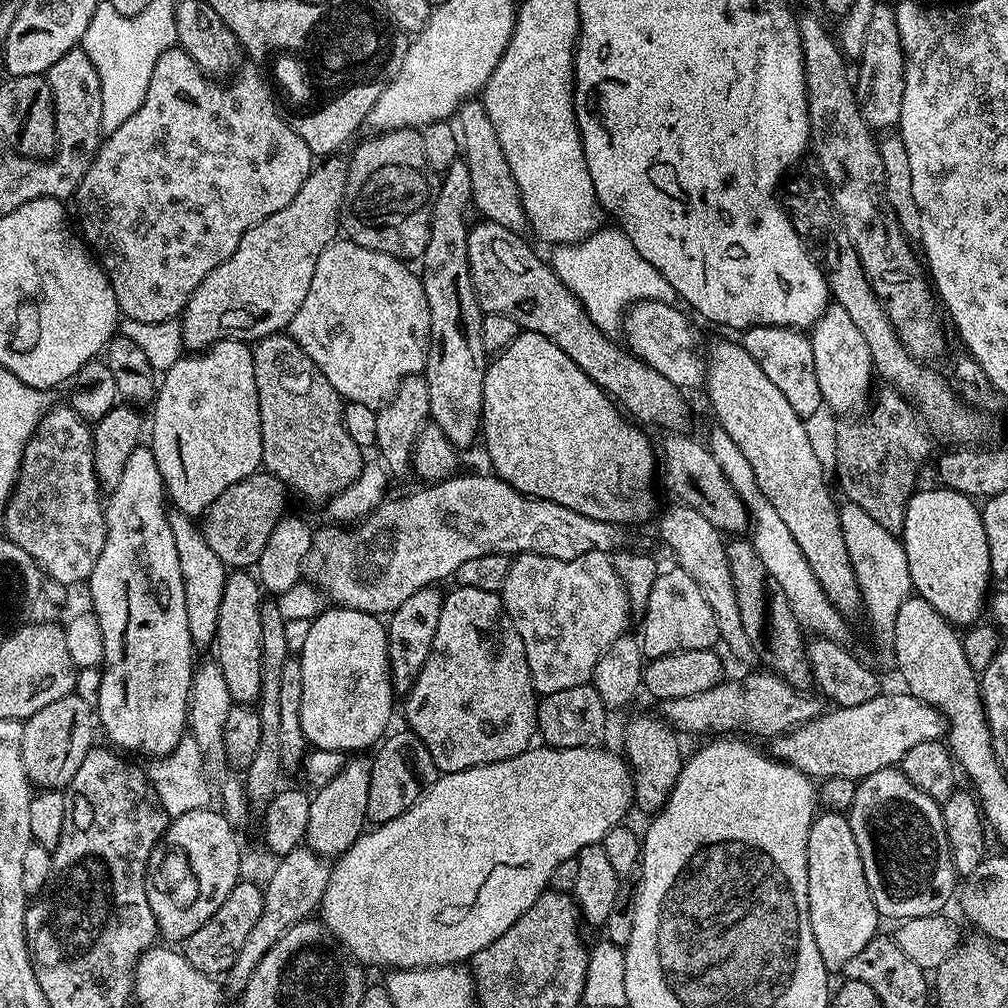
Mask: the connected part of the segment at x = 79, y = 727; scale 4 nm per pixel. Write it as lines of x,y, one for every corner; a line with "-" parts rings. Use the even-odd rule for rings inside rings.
80,694
58,698
58,702
42,706
38,714
23,721
24,729
20,743
22,762
29,781
37,789
67,789
74,774
78,774
78,766
82,766
82,758
86,758
88,751
94,747
92,724
94,728
93,705
89,701
87,704

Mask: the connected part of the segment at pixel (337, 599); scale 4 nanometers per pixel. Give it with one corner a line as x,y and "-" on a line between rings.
453,474
440,483
429,483
427,486
421,487
421,492
412,492
405,500
385,499
380,508
377,508
371,515
363,518
362,522
352,527
344,526
327,526
315,533
312,541
312,549
308,551
308,559
306,561
306,576
309,581
314,582
315,587
333,605
349,608
350,610
360,610
371,616
387,617
394,610
398,610
398,606
402,606
402,602
406,602
406,598
410,598
410,594
414,594
418,590
429,586
439,585
439,580
455,577
458,566
462,566
462,562
470,562
470,558
482,558
486,554
523,554
526,552
536,552
540,556
546,558
558,558
559,560
573,560
582,554
590,554
591,552
606,552
615,554
625,547
624,532
625,529
619,524
607,524
601,520
590,518
586,514
578,514
574,510
570,510
566,506
558,506
558,502
550,502
549,500
540,500
536,496
524,496
518,490
514,490
504,480
495,474
487,474
488,476
460,476

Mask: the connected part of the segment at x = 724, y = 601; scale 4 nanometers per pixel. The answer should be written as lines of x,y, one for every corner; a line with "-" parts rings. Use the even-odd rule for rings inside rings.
679,502
673,503
673,508
668,508
659,513
660,536
664,539
664,544
676,555
675,563
683,572
690,574
694,582
698,585
698,590
702,590
702,598
710,602
710,610
714,610
714,622
718,626
718,640
722,645
728,647
728,652
736,660
741,660
744,664
755,665
758,657
754,646
750,646
750,638
746,638
746,630
742,626
742,614
738,614
738,598
734,598
734,578
730,578
730,562
728,561
728,550
725,537
714,526
710,526
707,518
702,518
698,510
688,507

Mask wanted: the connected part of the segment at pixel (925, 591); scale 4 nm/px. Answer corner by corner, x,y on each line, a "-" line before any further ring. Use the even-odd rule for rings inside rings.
921,487
913,492
906,506
902,543
906,550
906,562
910,566
912,587
915,595
930,602
930,606
934,606
934,610
938,610
938,614
942,614
942,618
949,620
953,626
971,626
981,619
980,611
983,608
985,611
990,596
988,583
991,585
994,580
990,566
990,546
986,542
986,530
980,517
981,509
971,496
952,488
935,487

